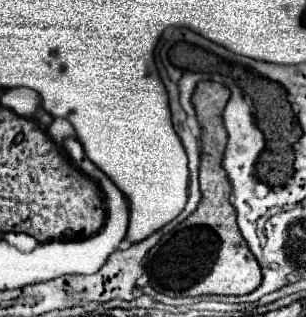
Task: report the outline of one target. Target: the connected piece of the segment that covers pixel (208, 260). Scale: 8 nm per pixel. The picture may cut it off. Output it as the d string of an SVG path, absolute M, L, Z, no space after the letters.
M201 81L195 87L193 93L193 107L197 113L197 121L201 125L201 163L199 163L199 187L201 187L201 203L199 207L183 221L179 223L169 235L165 235L149 253L147 253L147 275L149 275L149 285L165 295L175 295L181 293L195 283L199 283L199 295L247 295L255 291L261 285L261 269L253 253L249 251L245 239L239 233L237 221L235 221L235 209L229 203L231 195L231 183L221 167L223 159L223 149L227 143L227 131L223 129L221 113L229 101L229 89L221 83L213 81Z

